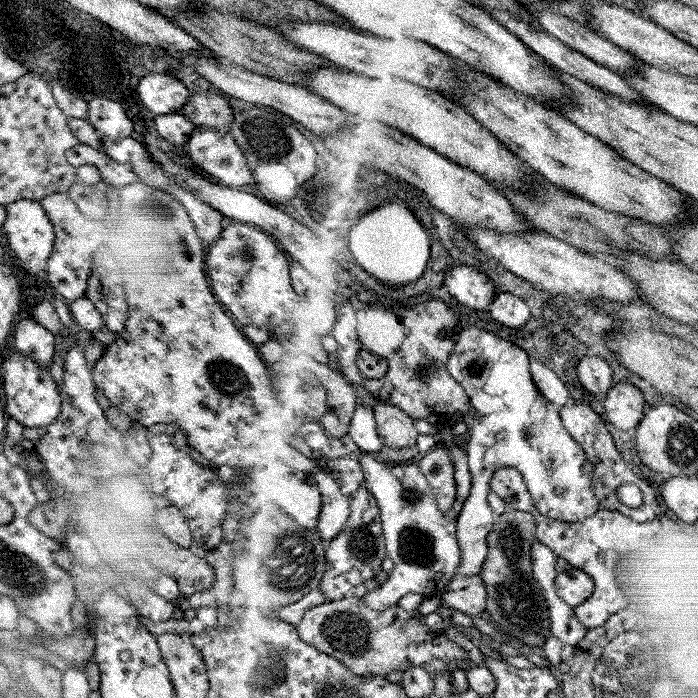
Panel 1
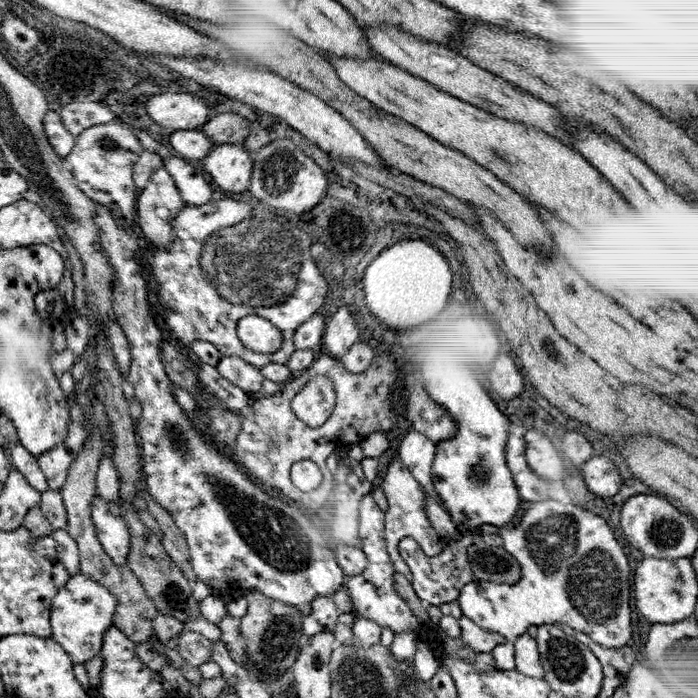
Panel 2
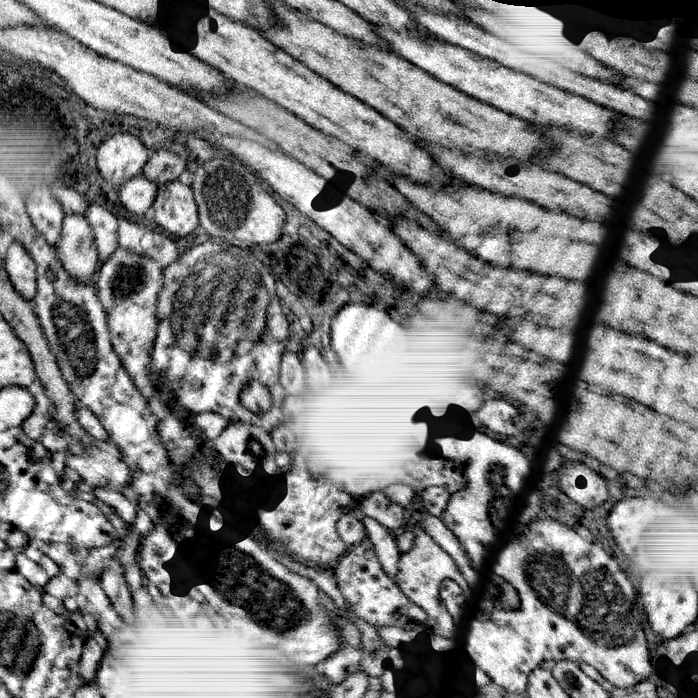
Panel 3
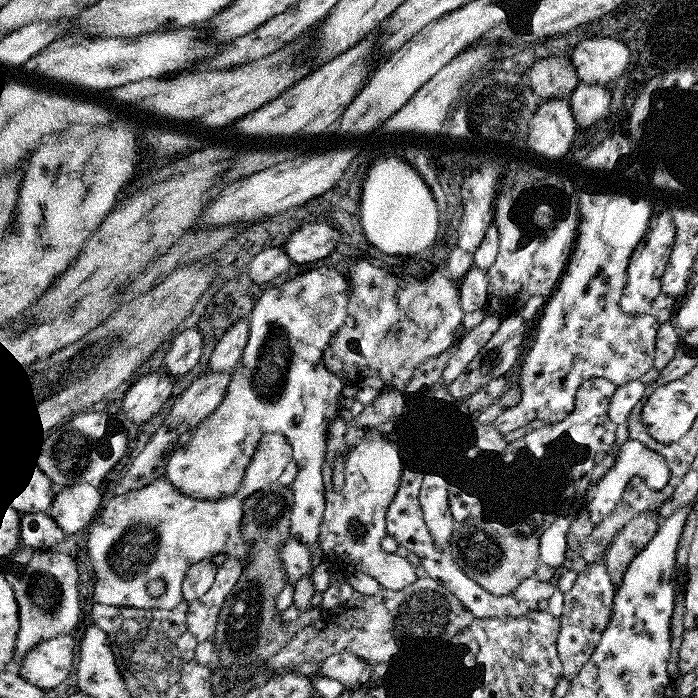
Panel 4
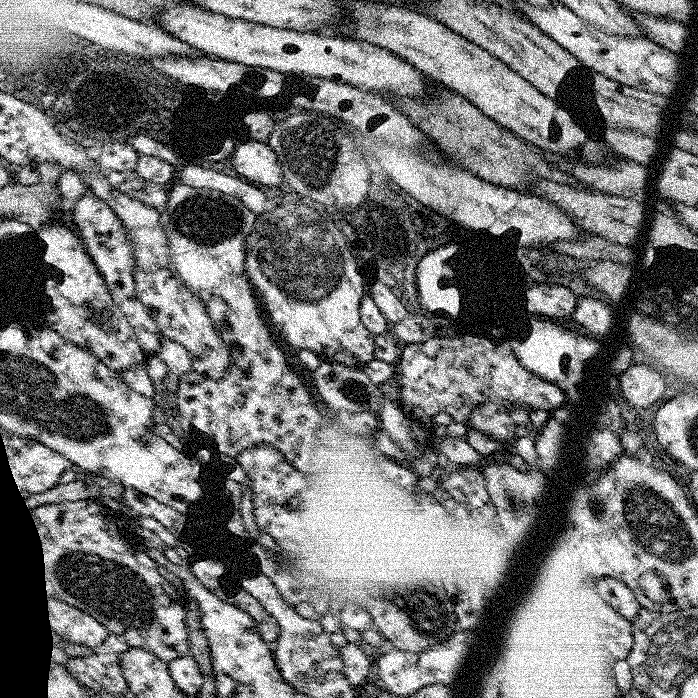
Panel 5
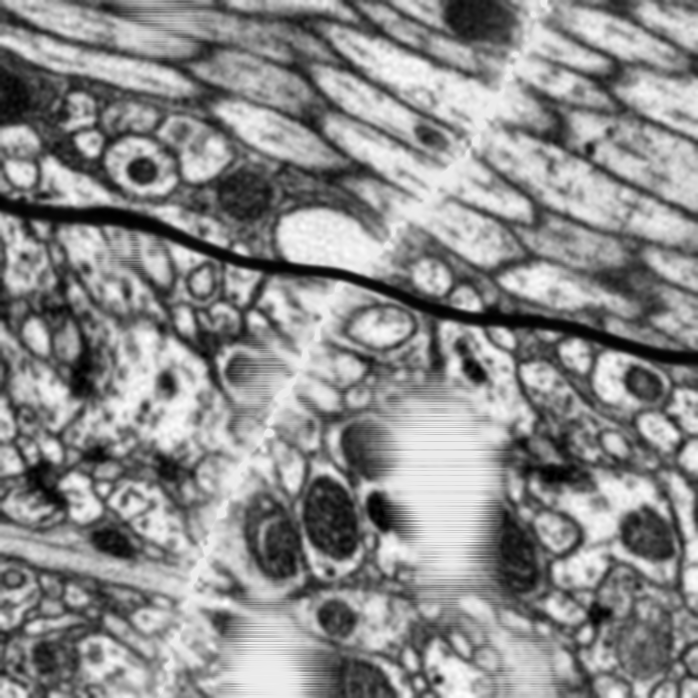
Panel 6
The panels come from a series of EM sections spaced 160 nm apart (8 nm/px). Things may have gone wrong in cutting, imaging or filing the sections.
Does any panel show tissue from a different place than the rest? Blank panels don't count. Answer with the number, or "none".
none

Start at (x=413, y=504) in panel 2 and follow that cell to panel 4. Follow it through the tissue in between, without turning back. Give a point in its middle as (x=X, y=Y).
(x=350, y=534)

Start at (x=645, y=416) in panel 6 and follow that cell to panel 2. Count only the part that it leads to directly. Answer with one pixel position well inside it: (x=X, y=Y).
(x=666, y=591)

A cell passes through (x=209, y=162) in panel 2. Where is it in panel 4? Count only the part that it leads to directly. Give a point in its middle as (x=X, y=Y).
(x=549, y=133)

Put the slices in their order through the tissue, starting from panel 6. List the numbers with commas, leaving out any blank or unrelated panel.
6, 1, 4, 5, 3, 2

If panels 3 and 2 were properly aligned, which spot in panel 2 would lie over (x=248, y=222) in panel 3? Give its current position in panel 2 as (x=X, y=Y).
(x=299, y=190)

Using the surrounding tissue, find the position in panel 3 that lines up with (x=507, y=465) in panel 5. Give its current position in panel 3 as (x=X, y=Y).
(x=407, y=538)

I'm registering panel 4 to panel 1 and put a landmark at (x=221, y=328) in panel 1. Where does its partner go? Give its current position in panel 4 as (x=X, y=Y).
(x=556, y=297)

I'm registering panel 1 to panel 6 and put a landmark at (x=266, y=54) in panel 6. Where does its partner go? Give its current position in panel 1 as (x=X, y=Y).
(x=343, y=51)

